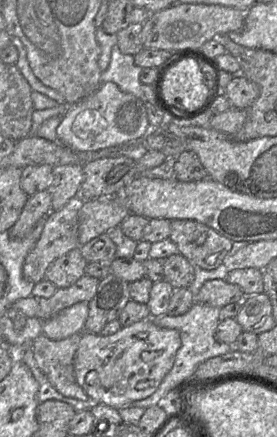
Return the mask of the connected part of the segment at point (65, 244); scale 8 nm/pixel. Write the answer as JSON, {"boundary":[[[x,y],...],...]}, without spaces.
{"boundary":[[[75,199],[68,203],[60,210],[51,211],[45,220],[45,224],[41,235],[36,242],[35,247],[28,253],[23,265],[23,277],[31,282],[38,283],[44,280],[47,268],[58,258],[67,254],[71,250],[79,248],[78,240],[78,205],[79,202]]]}

